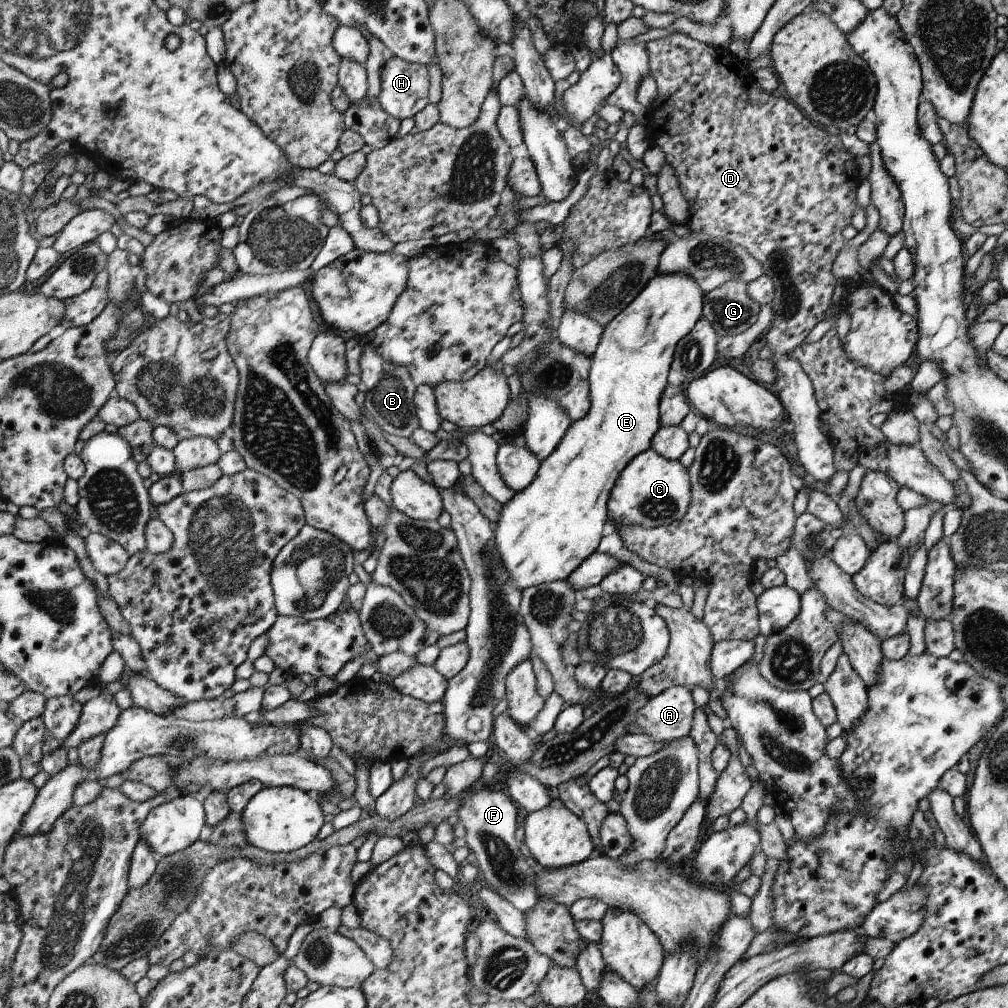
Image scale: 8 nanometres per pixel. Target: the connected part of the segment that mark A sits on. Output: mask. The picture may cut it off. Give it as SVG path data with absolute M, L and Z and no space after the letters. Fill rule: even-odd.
M676 685L650 697L635 714L642 734L661 743L689 735L696 710L690 689Z

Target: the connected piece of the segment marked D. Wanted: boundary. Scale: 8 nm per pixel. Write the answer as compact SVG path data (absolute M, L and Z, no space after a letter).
M679 31L644 44L648 51L651 75L657 82L657 95L651 100L651 104L646 109L646 119L642 122L645 126L647 141L650 145L660 146L664 152L665 162L674 169L682 194L689 204L690 218L687 226L690 230L728 239L735 245L743 246L762 264L765 274L772 278L775 286L773 299L773 311L775 313L771 327L767 330L765 336L767 343L771 344L771 349L774 351L771 358L775 370L774 388L778 392L778 398L781 400L783 407L788 412L790 421L795 426L793 432L799 461L809 472L810 479L816 481L828 480L837 471L833 461L835 448L830 441L829 435L820 431L821 420L819 416L821 410L818 406L810 377L802 368L800 361L791 355L791 352L804 343L804 338L808 336L808 333L818 322L825 319L826 310L833 304L831 300L836 280L832 269L837 254L845 243L842 230L851 224L852 216L854 216L853 212L859 207L856 203L856 188L858 188L862 176L858 172L855 157L844 147L839 136L828 133L825 128L806 118L806 115L794 102L789 102L784 96L777 96L758 90L754 96L750 96L750 99L748 99L745 91L748 86L756 85L755 75L749 71L748 66L745 66L744 60L736 58L728 49L703 44L703 42L692 39L689 35Z

